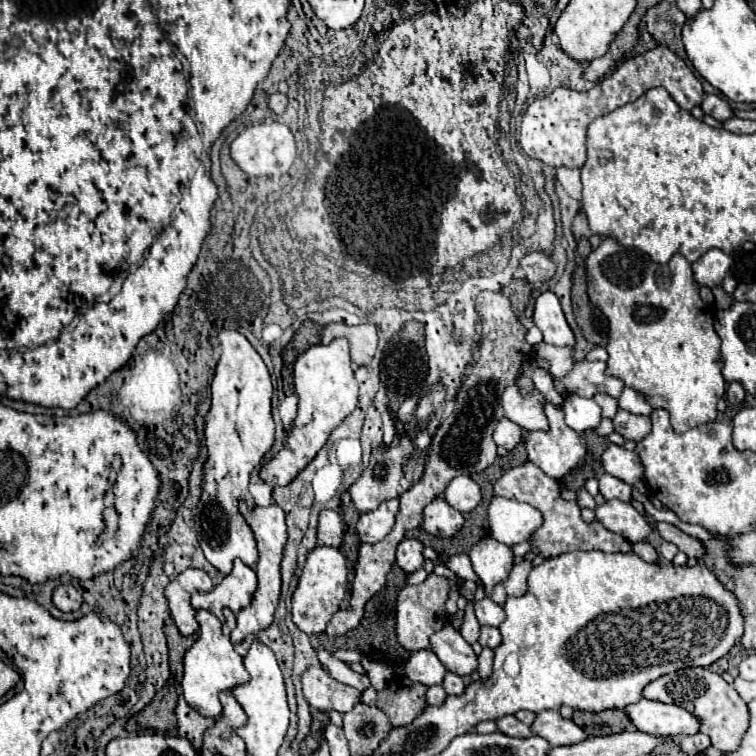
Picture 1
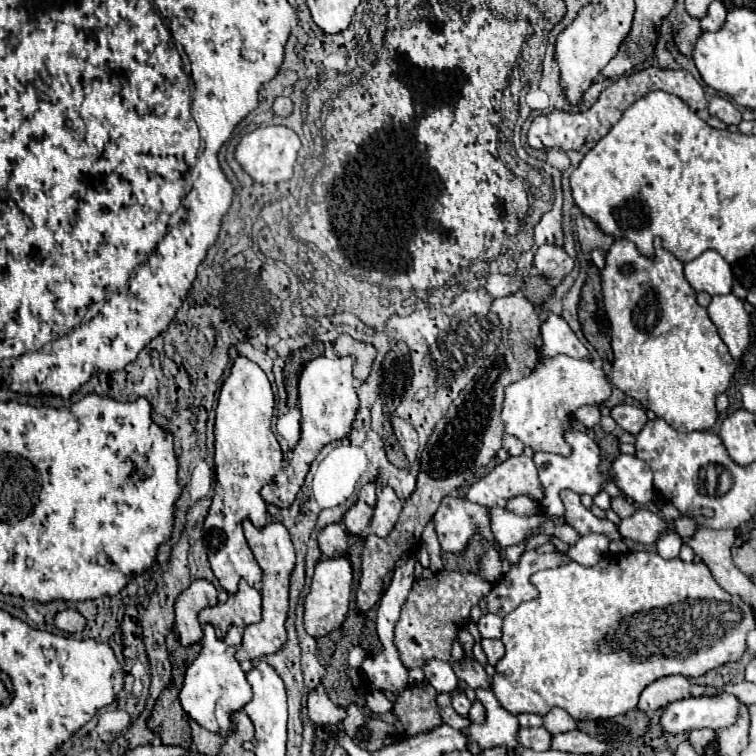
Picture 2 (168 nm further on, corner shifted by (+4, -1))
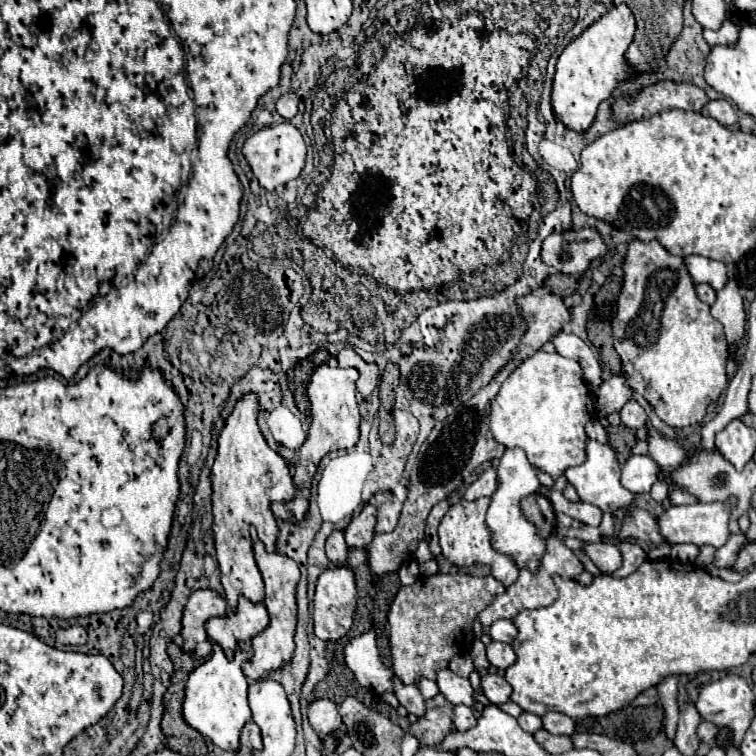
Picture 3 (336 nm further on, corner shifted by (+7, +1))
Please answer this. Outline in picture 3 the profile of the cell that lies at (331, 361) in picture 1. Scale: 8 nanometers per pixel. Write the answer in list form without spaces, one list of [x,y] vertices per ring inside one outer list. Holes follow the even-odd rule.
[[[321,364],[313,370],[307,386],[307,396],[311,404],[311,424],[309,424],[309,434],[303,446],[297,450],[297,460],[295,460],[295,498],[289,502],[273,502],[271,510],[277,518],[281,520],[301,520],[307,506],[309,506],[309,490],[311,490],[311,478],[315,474],[315,468],[319,460],[331,452],[331,450],[341,450],[341,448],[351,448],[359,440],[359,406],[355,400],[355,380],[357,380],[357,370],[355,368],[341,368],[341,366],[329,366]]]

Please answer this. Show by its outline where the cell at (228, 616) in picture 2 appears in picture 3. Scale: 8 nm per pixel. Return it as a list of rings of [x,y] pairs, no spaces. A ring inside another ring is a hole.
[[[245,596],[239,598],[235,612],[215,616],[205,622],[207,636],[219,644],[225,652],[233,652],[239,640],[251,640],[259,630],[265,630],[269,614],[263,602],[251,602]]]

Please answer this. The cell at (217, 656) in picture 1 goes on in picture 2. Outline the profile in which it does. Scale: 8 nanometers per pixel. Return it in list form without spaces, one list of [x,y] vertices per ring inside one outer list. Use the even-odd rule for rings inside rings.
[[[210,624],[204,626],[204,644],[198,658],[188,666],[184,676],[184,686],[180,690],[180,702],[184,712],[198,722],[202,728],[214,734],[230,734],[234,732],[232,714],[242,710],[252,696],[252,688],[246,682],[246,674],[242,672],[238,660],[234,658],[236,648],[228,648],[224,640],[218,640],[214,628]]]

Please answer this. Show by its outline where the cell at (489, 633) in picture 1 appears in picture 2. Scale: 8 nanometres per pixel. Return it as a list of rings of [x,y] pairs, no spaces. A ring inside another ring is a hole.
[[[482,640],[482,648],[488,656],[488,662],[494,666],[504,656],[504,644],[502,640]]]

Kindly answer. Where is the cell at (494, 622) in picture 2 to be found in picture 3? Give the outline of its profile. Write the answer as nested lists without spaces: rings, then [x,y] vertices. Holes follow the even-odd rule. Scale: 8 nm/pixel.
[[[495,620],[491,626],[489,626],[489,636],[497,642],[505,642],[505,644],[511,644],[513,638],[515,638],[517,630],[513,626],[511,620]]]

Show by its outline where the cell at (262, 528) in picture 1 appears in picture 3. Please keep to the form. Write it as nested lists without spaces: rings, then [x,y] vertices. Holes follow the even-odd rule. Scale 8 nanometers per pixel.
[[[253,536],[253,550],[255,550],[255,560],[257,566],[263,574],[265,580],[265,606],[269,612],[269,626],[255,634],[251,638],[251,646],[253,646],[253,658],[243,662],[243,674],[249,678],[261,678],[263,672],[269,674],[271,670],[277,670],[279,666],[285,666],[291,660],[293,654],[293,634],[295,634],[295,626],[297,626],[297,604],[295,604],[295,586],[299,582],[299,566],[285,554],[275,552],[267,552],[265,544]]]

